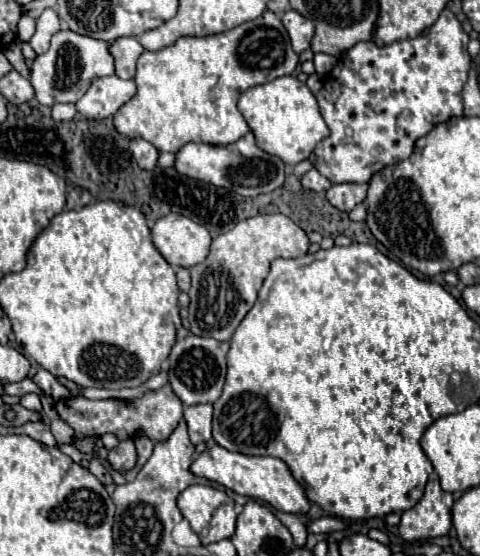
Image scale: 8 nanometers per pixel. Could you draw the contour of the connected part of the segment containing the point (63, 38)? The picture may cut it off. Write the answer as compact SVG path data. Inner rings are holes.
M61 29L53 35L49 49L43 55L37 55L31 67L31 85L35 89L35 99L41 105L53 107L55 103L77 103L91 83L99 77L113 75L113 57L109 55L109 43L89 39L87 35L77 35L75 31Z

